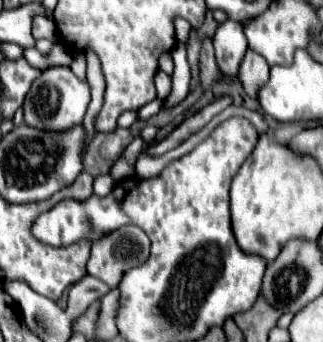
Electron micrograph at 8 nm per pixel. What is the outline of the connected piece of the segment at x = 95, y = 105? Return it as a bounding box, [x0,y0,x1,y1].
[82,50,104,144]

